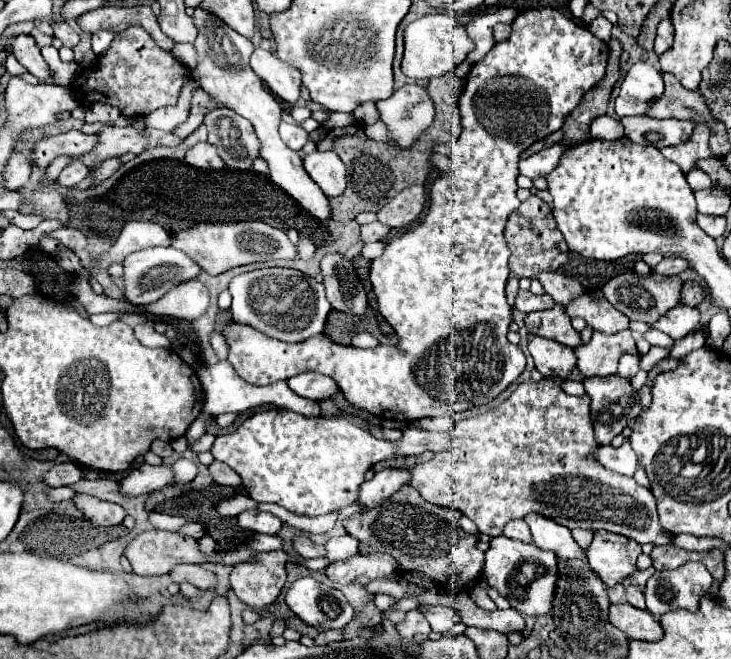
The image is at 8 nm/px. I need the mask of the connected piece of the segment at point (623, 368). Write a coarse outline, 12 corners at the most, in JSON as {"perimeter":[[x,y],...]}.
{"perimeter":[[621,356],[617,374],[633,378],[641,356]]}

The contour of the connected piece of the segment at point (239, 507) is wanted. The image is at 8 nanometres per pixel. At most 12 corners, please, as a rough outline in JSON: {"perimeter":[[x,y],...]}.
{"perimeter":[[237,494],[217,504],[221,516],[239,516],[243,510],[257,508],[249,496]]}

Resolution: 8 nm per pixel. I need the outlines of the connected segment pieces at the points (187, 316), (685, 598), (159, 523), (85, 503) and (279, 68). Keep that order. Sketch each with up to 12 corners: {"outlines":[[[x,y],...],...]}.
{"outlines":[[[195,278],[169,290],[149,306],[151,312],[197,320],[209,308],[209,292]],[[701,562],[655,572],[645,586],[657,618],[695,612],[713,578]],[[150,512],[149,522],[155,529],[177,532],[193,522],[185,516]],[[75,494],[77,508],[97,526],[115,526],[125,518],[119,504]],[[255,46],[249,64],[275,96],[297,102],[301,72]]]}

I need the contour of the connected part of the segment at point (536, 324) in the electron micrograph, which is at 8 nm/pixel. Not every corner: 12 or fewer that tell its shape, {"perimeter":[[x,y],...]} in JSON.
{"perimeter":[[563,304],[525,316],[529,334],[569,348],[581,344]]}

